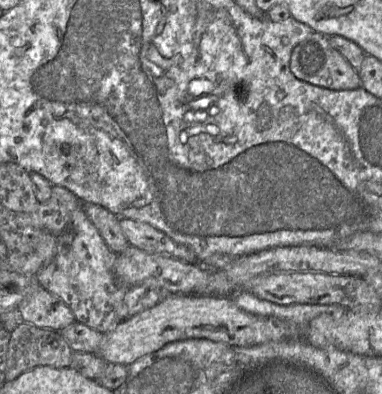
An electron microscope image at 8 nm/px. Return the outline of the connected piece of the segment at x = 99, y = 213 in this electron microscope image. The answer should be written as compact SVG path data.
M83 202L82 209L114 254L120 254L129 247L117 216L104 207L89 202Z

